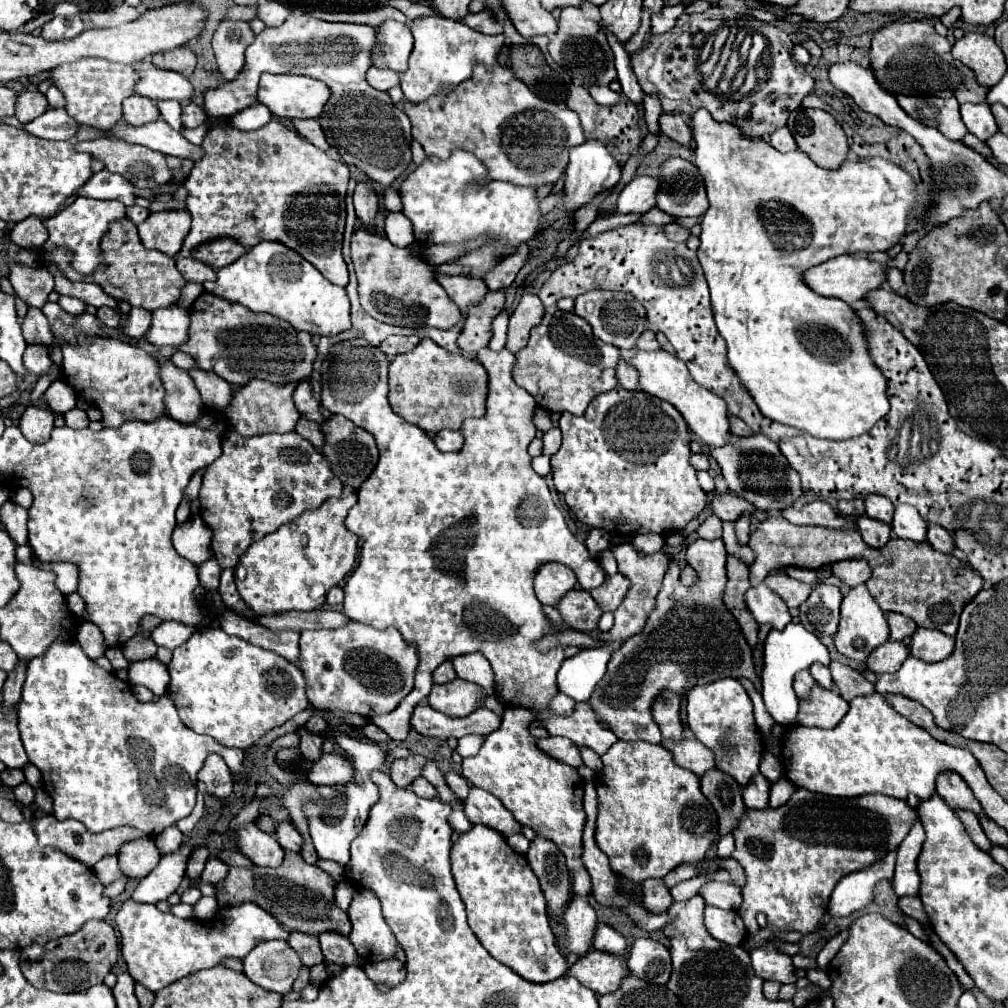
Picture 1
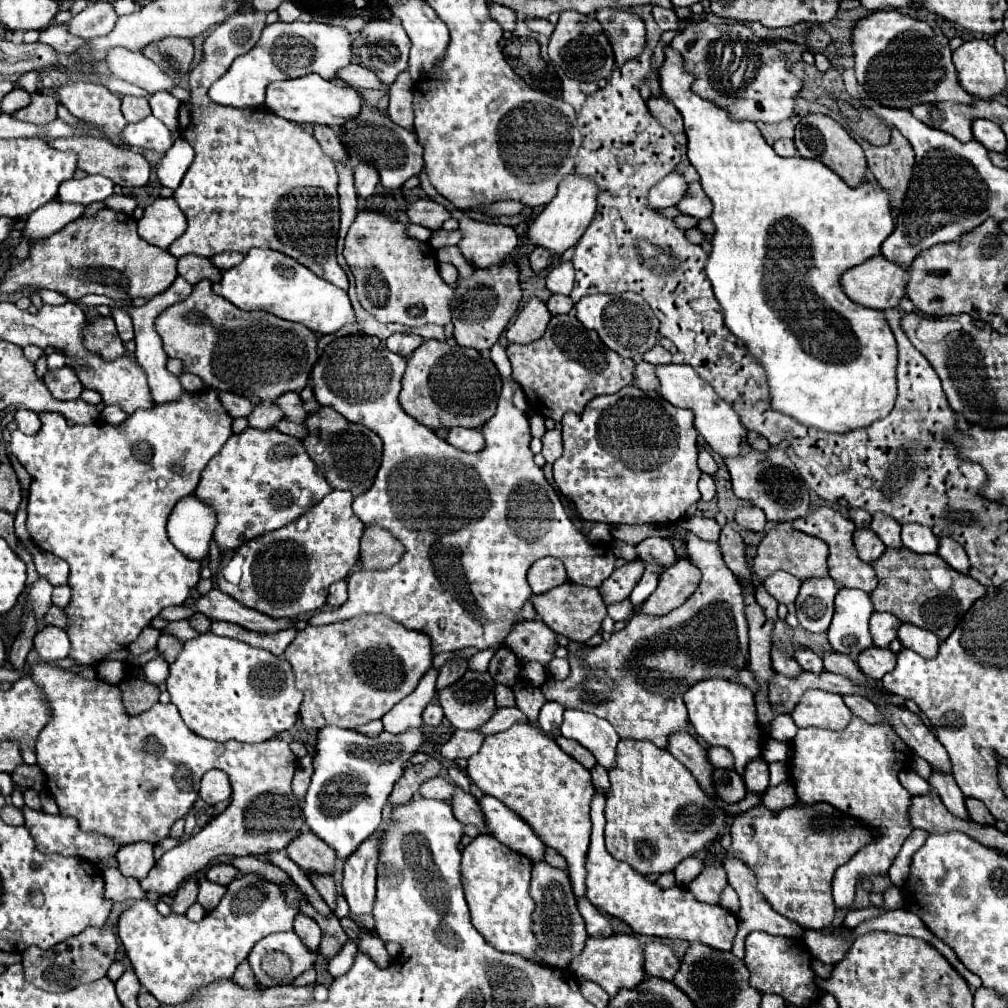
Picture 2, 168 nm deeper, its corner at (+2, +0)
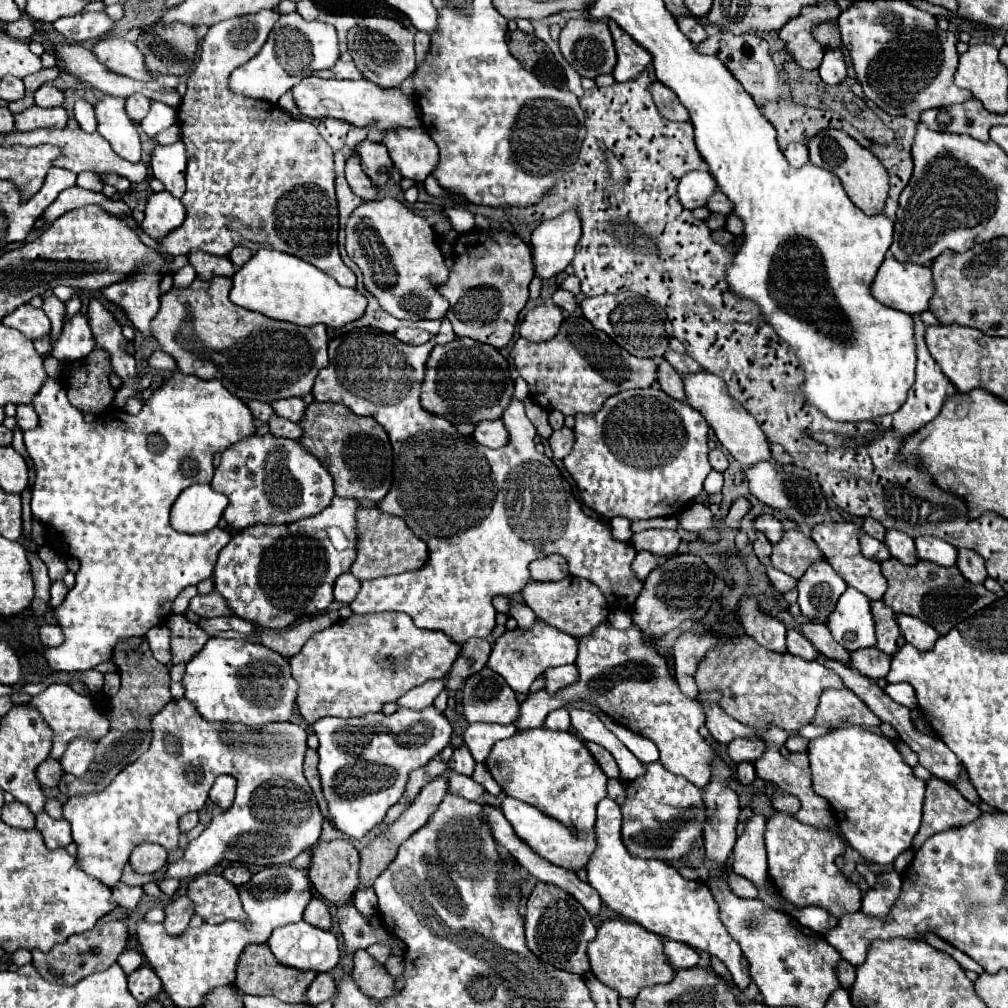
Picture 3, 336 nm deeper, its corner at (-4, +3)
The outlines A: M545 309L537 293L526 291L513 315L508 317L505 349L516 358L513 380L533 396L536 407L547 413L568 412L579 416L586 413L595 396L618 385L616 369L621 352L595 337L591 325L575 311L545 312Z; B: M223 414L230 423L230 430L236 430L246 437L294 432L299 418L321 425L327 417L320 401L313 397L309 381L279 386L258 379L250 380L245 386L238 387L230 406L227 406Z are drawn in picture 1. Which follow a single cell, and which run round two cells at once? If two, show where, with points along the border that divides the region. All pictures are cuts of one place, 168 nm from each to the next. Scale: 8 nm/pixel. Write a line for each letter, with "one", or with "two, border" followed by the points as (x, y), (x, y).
A: two, border (546, 312), (540, 322), (530, 331), (526, 344), (514, 354)
B: two, border (296, 384), (291, 397), (294, 407), (302, 417)

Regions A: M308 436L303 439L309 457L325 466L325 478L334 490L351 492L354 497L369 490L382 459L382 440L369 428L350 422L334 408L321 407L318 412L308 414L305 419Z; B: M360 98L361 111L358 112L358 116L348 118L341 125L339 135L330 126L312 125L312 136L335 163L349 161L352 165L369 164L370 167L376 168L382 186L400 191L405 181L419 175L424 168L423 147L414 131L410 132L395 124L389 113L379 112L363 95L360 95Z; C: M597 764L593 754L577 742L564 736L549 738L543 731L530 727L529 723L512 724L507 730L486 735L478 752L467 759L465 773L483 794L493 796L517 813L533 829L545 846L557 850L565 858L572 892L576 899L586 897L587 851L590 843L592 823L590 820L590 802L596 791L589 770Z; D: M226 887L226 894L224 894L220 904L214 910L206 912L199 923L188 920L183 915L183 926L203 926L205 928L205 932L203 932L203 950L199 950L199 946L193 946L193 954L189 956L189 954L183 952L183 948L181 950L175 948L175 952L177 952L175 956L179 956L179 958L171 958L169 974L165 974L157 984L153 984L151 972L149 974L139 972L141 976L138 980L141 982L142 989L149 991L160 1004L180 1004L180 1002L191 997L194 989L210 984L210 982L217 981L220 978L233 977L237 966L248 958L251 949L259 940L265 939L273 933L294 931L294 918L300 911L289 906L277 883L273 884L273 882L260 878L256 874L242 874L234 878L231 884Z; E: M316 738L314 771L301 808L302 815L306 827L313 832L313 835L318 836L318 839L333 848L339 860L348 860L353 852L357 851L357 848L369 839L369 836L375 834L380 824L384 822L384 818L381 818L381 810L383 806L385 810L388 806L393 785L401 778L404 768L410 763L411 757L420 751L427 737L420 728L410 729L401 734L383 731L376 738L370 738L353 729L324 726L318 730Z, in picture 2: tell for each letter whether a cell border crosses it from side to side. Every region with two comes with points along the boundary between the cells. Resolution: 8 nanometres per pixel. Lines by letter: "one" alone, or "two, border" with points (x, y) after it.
A: one
B: two, border (338, 135), (337, 139), (347, 152), (348, 160)
C: two, border (555, 739), (554, 742), (562, 751), (576, 759), (588, 770)
D: one
E: one

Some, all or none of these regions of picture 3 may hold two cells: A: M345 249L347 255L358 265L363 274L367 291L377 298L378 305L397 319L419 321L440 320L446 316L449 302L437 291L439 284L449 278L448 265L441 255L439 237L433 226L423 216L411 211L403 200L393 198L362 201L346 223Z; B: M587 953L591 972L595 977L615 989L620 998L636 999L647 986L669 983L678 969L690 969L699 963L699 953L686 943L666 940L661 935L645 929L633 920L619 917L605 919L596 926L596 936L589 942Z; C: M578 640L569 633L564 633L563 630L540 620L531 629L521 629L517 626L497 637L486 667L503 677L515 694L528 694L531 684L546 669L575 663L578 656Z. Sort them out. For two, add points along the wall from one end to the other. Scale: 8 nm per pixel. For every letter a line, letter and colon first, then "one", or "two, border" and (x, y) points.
A: one
B: two, border (665, 939), (663, 941), (663, 952), (675, 970)
C: one

